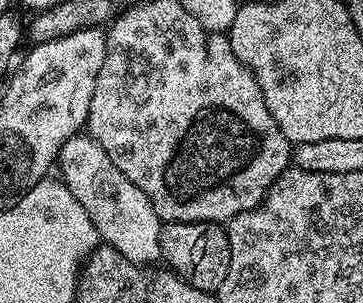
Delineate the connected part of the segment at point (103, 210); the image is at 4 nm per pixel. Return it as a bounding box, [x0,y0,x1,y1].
[57,135,163,267]

